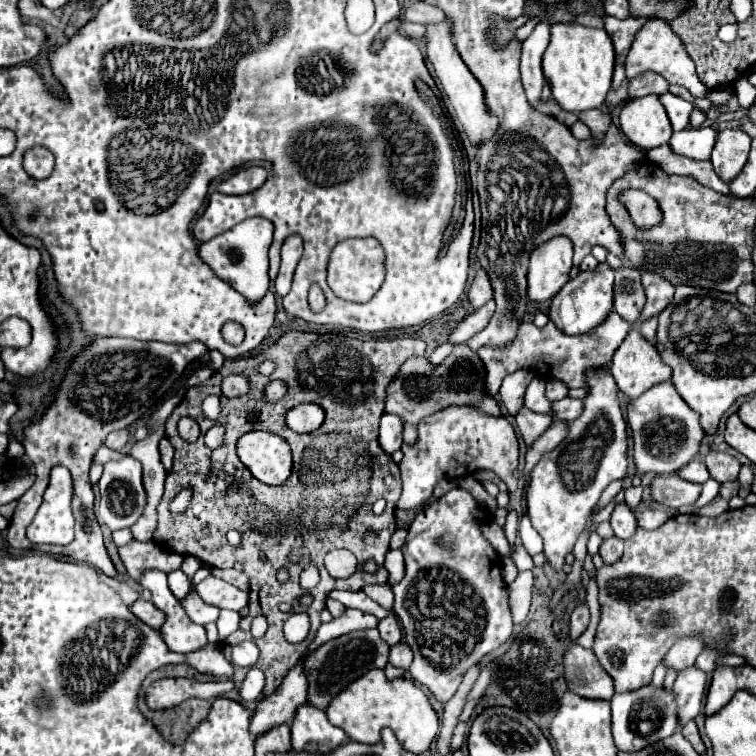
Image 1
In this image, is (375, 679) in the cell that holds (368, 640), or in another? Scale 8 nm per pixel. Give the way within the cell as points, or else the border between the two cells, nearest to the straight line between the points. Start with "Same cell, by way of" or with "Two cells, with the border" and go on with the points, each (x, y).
Two cells, with the border (325, 711), (329, 707), (329, 703), (344, 688), (347, 688), (348, 684), (354, 683), (354, 680), (366, 675), (366, 672), (374, 668), (384, 669)

